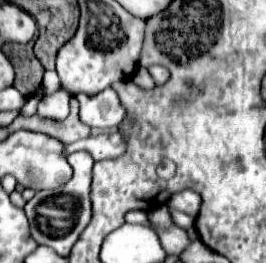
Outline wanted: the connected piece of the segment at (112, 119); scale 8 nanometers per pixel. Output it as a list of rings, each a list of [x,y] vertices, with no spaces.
[[[105,89],[97,95],[77,95],[81,111],[79,117],[85,125],[89,127],[99,127],[99,129],[117,129],[117,125],[125,117],[125,109],[121,107],[115,91]]]

